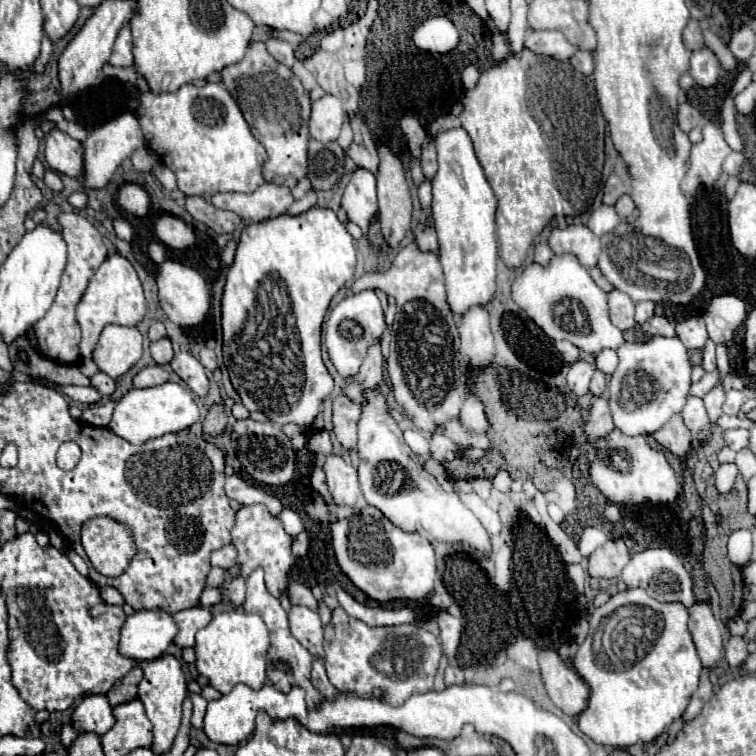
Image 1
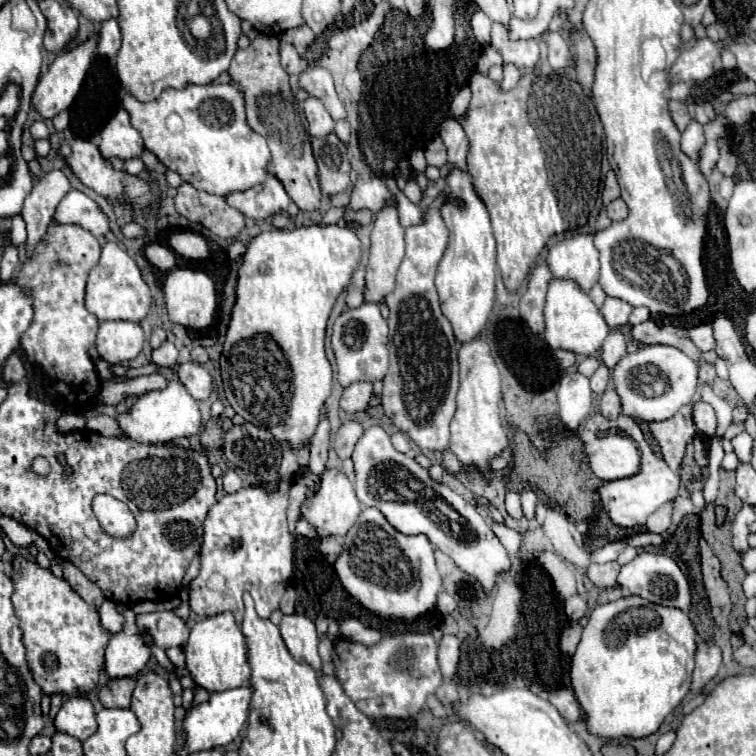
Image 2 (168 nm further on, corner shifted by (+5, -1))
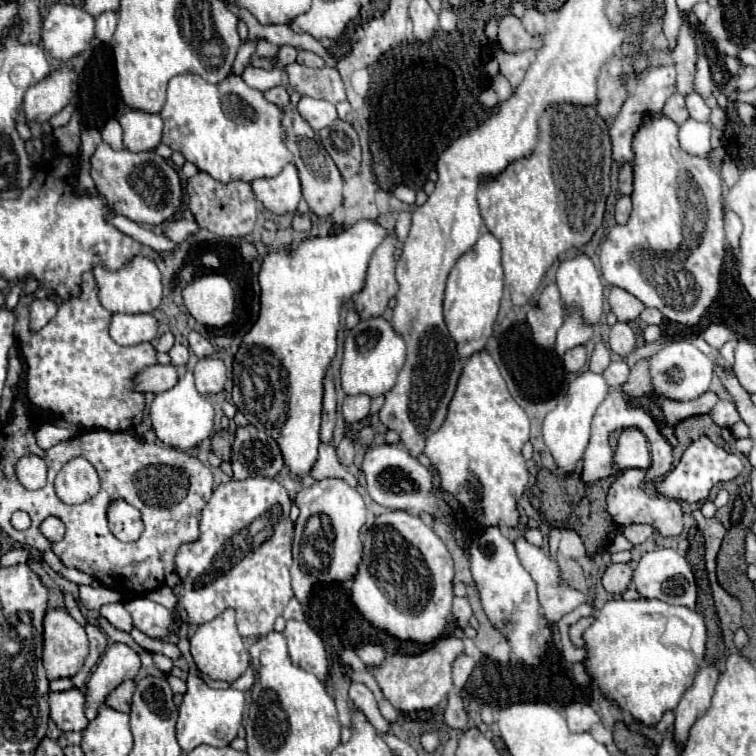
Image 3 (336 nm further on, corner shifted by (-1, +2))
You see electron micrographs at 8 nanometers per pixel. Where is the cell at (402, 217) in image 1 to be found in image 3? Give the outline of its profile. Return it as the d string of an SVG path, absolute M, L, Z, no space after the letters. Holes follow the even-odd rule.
M390 234L374 252L366 286L360 294L354 296L354 306L360 316L360 320L368 320L370 316L382 316L390 298L396 294L398 284L394 278L394 248L396 248L396 236Z

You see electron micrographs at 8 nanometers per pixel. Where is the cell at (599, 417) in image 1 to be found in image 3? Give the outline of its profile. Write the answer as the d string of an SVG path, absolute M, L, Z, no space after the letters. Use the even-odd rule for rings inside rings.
M642 358L634 364L630 380L622 386L624 392L628 392L632 398L644 396L652 390L652 382L650 382L650 358Z

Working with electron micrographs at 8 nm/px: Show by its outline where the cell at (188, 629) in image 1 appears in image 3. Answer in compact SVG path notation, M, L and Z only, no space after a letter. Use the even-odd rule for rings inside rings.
M134 598L134 600L128 600L124 606L132 616L134 628L144 632L146 636L162 638L170 634L168 626L172 618L170 618L170 612L162 604L152 602L150 598Z

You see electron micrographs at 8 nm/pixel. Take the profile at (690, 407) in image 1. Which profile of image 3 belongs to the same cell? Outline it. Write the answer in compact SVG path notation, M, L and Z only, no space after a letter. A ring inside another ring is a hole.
M720 400L720 402L712 408L710 416L712 416L712 420L714 420L718 426L728 426L728 428L732 428L736 422L742 420L742 418L738 416L738 410L734 408L734 402L730 402L730 400Z

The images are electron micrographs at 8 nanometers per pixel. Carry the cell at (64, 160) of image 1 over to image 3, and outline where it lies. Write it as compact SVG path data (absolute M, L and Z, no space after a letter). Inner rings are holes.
M102 142L94 156L92 156L92 180L108 198L108 204L114 212L130 218L138 224L158 226L172 218L180 206L182 206L182 182L172 166L170 160L158 156L156 152L130 152L130 150L118 150L114 152L106 142Z

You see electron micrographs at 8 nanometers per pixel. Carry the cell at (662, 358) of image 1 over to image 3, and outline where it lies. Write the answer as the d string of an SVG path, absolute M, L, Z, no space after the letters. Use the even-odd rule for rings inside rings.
M674 342L650 358L650 374L654 392L672 400L694 400L708 392L714 378L714 364L690 342Z

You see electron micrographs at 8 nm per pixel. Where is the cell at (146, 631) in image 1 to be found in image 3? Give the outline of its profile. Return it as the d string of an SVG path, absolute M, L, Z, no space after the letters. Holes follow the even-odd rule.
M112 644L102 654L86 684L86 718L94 720L106 696L124 680L132 680L140 670L138 654L126 644Z

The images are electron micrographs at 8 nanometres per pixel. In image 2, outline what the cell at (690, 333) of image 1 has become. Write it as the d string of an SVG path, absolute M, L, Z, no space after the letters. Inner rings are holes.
M696 325L696 327L688 329L688 337L692 339L692 343L700 351L714 349L714 335L712 335L712 327L710 325Z

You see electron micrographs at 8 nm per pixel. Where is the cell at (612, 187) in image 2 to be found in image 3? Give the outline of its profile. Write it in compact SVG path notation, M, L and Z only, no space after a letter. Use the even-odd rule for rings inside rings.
M624 164L624 166L620 168L620 172L618 172L618 188L620 188L620 192L622 192L622 194L632 194L632 190L634 190L632 182L634 182L632 164Z

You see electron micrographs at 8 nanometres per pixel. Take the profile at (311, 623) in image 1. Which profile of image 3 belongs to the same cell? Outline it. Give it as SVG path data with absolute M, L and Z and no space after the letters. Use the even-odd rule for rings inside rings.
M288 620L284 636L288 640L288 654L294 666L312 672L322 682L328 680L328 656L322 638L308 626L308 622Z

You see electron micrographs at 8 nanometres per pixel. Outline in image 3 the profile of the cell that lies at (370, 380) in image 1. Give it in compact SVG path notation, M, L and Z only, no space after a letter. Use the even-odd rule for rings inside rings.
M364 394L358 396L346 396L346 400L342 402L342 418L346 424L356 424L360 420L364 420L370 412L370 398Z

